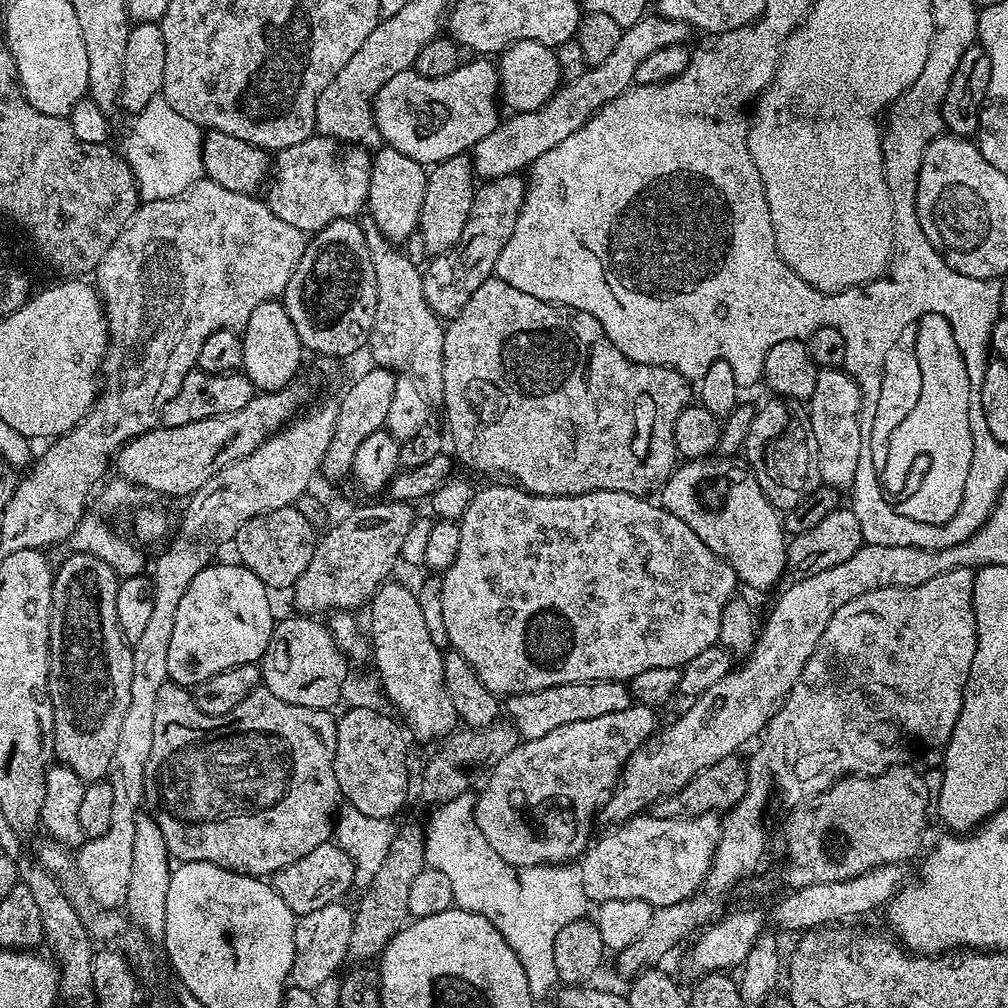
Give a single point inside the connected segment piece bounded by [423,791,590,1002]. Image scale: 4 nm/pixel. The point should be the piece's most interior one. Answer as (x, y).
(529, 906)

